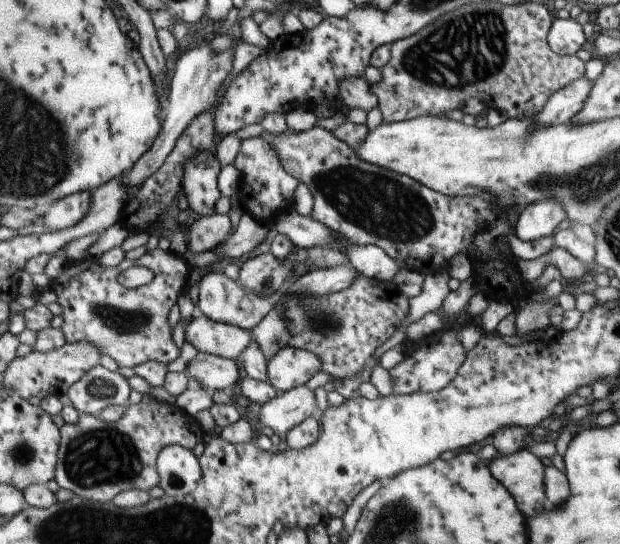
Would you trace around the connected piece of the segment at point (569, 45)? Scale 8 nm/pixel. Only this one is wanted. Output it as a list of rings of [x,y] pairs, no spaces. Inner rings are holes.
[[[555,19],[547,33],[547,44],[554,53],[574,55],[585,43],[581,25],[573,19]]]

